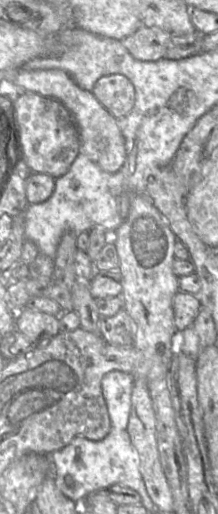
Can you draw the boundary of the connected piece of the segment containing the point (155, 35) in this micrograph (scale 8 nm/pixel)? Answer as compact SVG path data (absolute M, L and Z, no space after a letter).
M142 25L121 42L135 59L157 61L164 57L171 37L170 32L159 27Z

